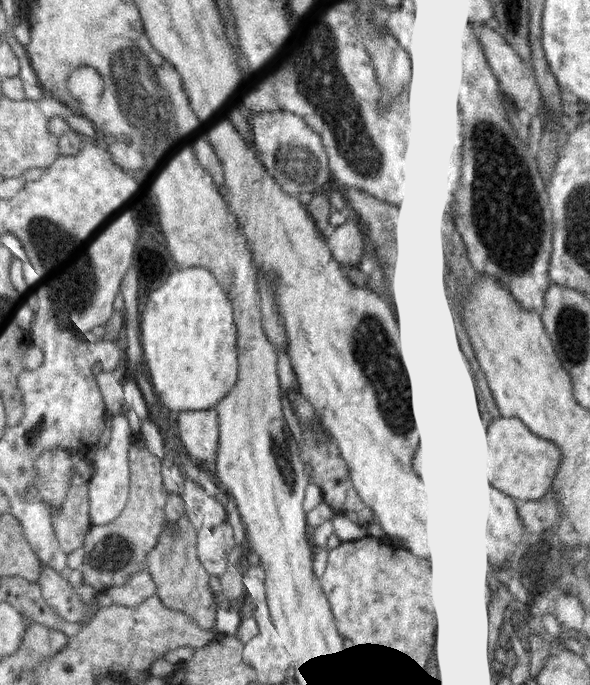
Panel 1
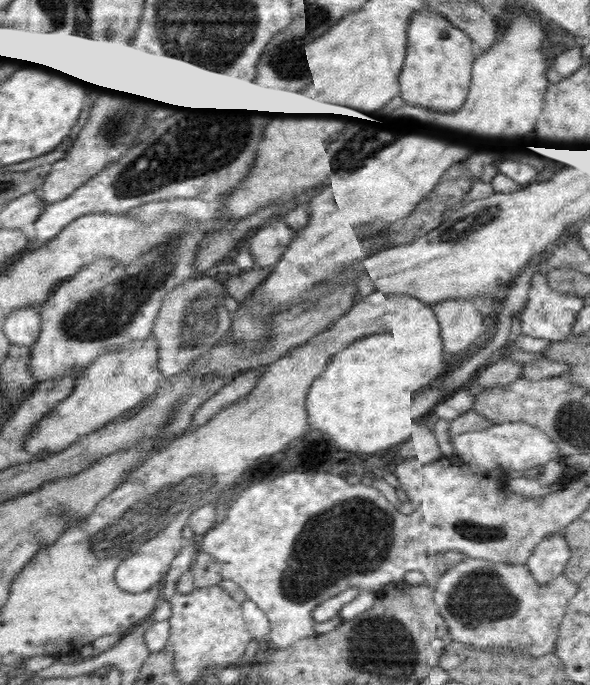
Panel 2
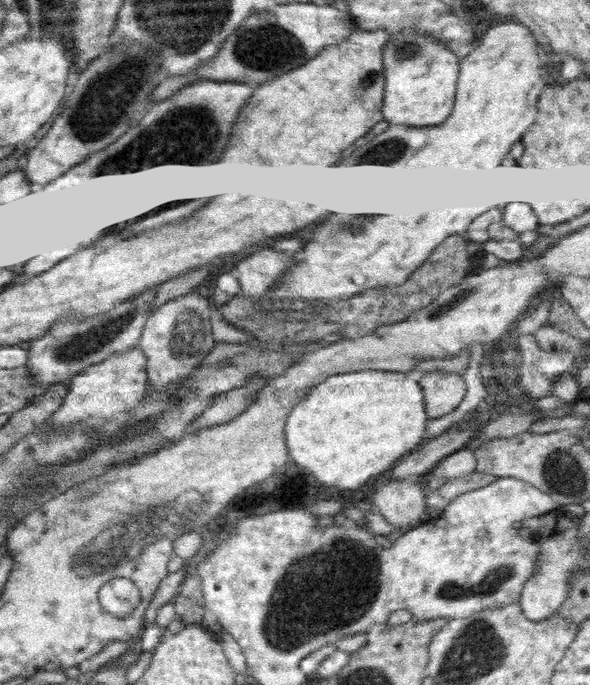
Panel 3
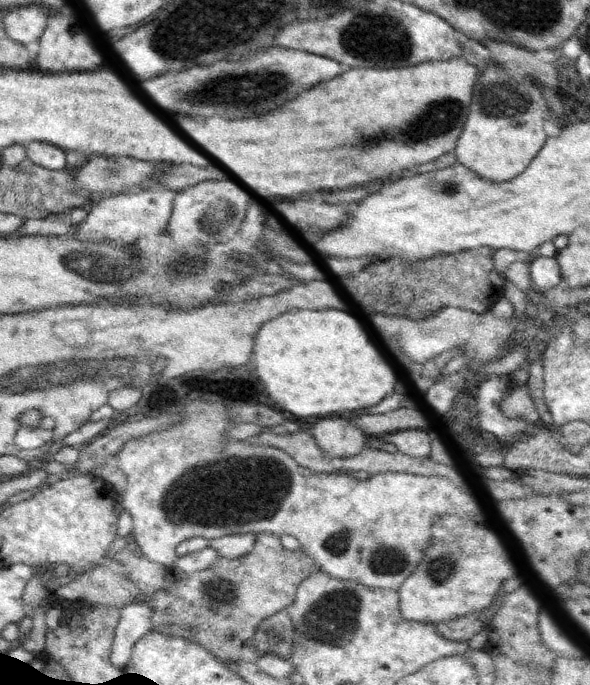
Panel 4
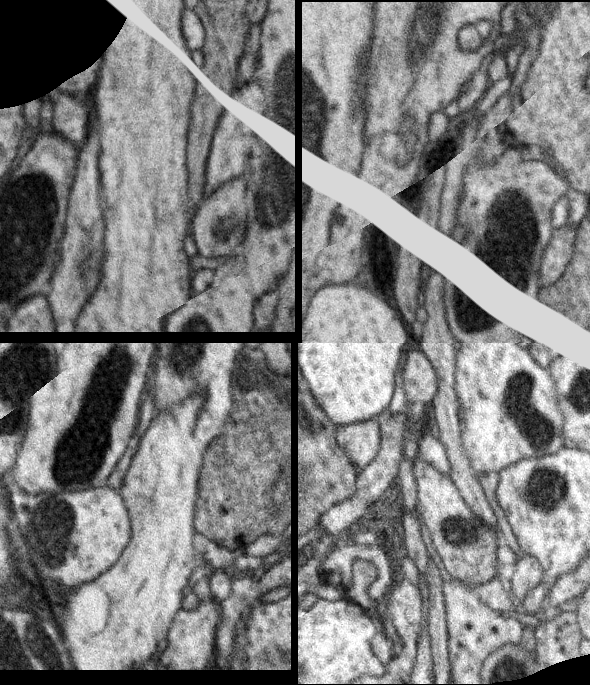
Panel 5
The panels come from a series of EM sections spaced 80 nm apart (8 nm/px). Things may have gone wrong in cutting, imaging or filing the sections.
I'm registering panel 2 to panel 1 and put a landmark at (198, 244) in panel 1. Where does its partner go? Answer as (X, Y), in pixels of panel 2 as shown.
(288, 409)

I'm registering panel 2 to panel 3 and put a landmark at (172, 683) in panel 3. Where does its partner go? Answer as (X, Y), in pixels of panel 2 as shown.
(191, 647)

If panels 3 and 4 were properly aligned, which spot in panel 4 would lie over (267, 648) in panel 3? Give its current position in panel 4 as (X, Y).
(151, 519)

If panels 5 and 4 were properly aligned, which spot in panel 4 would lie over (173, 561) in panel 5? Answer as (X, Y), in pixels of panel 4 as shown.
(525, 223)

